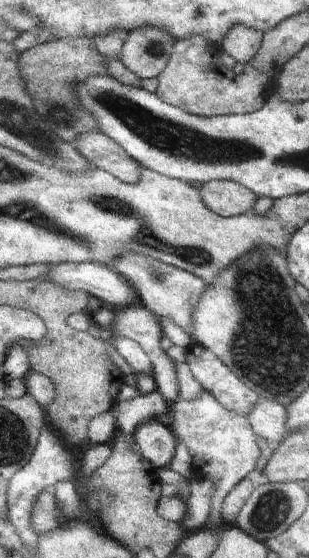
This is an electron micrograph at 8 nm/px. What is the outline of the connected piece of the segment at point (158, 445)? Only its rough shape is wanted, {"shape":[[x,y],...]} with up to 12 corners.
{"shape":[[154,419],[132,442],[154,469],[169,466],[177,440]]}

